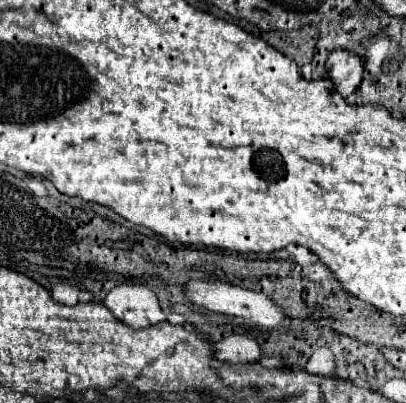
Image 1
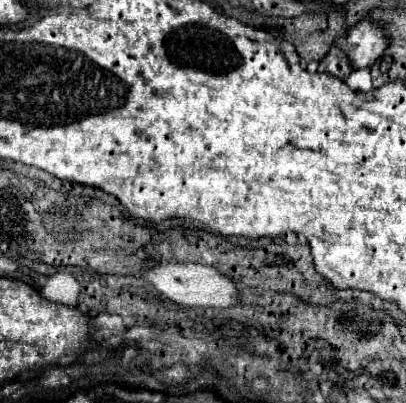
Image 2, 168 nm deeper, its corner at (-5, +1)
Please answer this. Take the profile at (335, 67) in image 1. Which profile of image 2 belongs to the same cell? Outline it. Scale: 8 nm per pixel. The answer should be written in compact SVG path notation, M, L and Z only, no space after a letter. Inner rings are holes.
M362 18L346 36L346 54L354 68L372 66L384 54L386 46L388 34L372 18Z

